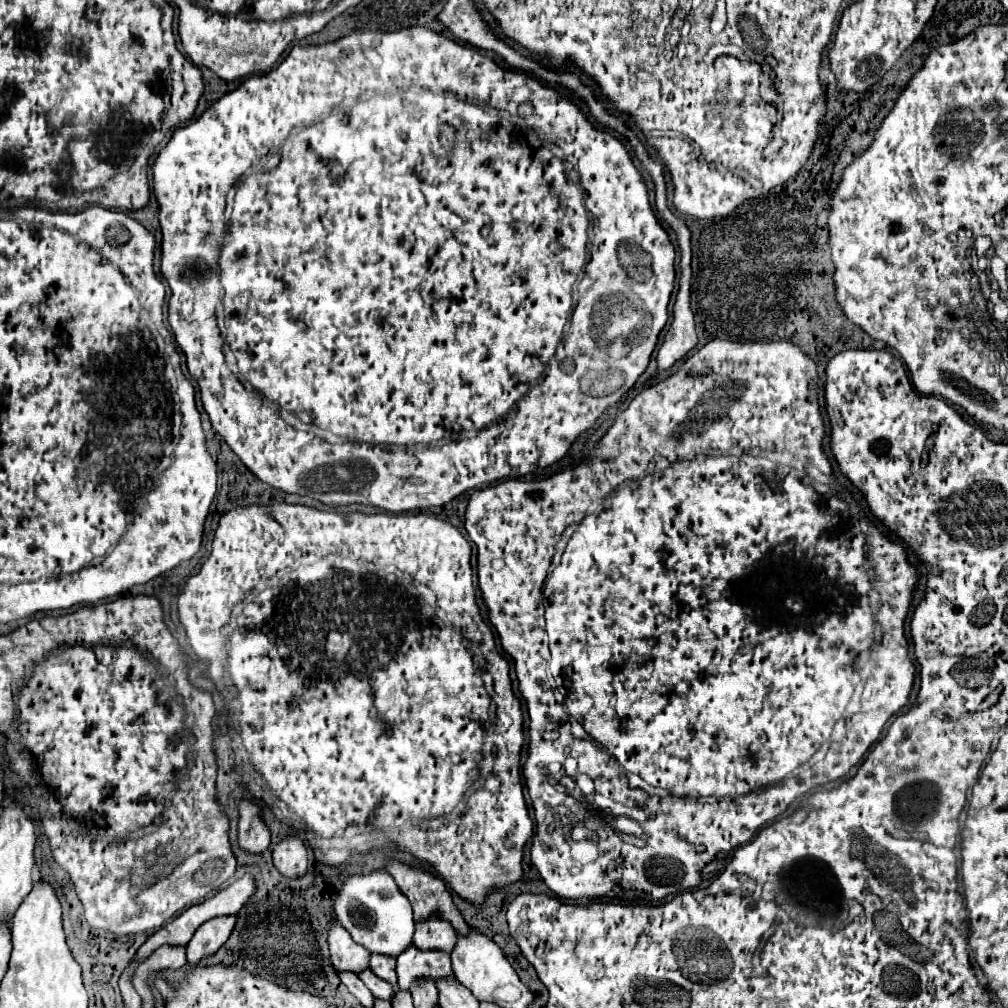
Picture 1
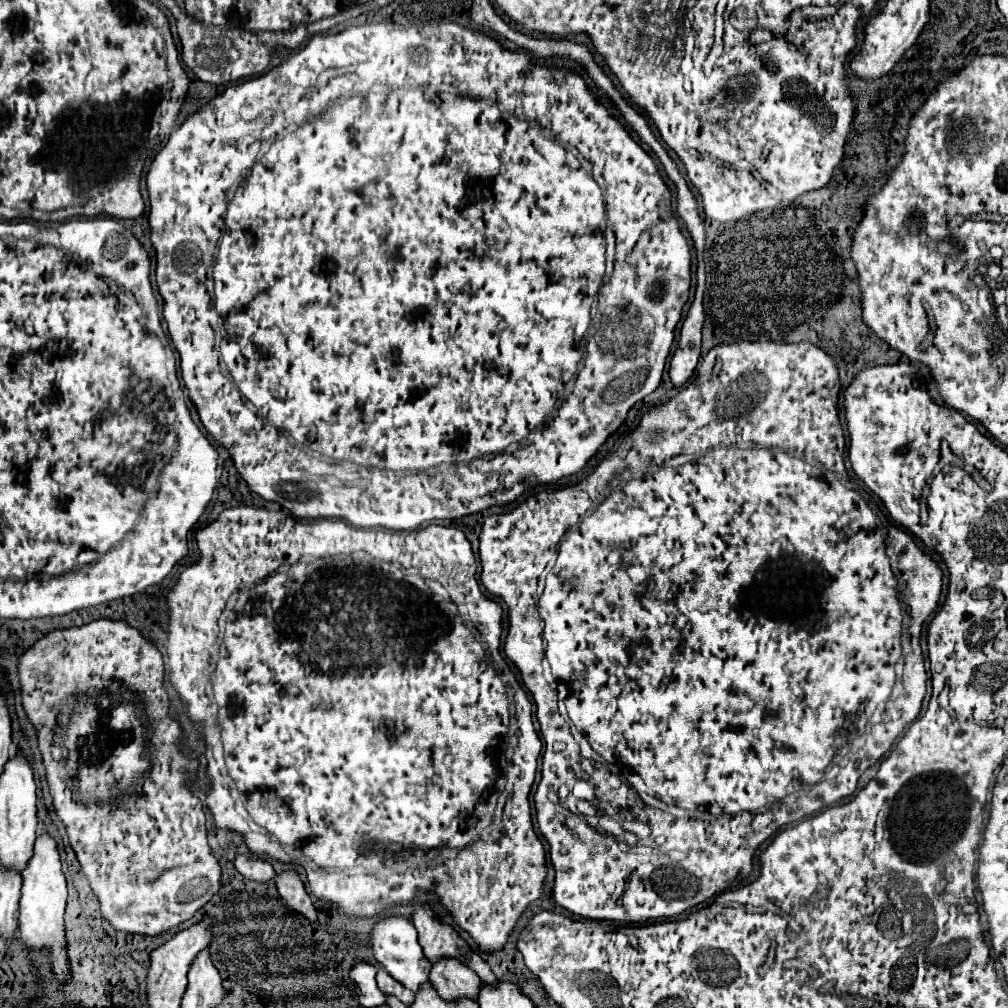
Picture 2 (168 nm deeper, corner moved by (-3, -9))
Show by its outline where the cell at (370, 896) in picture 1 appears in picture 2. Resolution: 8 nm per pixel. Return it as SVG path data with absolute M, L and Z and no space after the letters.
M385 918L381 920L375 930L369 936L371 940L371 950L377 958L377 962L397 980L401 982L405 988L409 988L413 994L417 994L421 990L423 984L429 982L429 972L431 972L431 962L425 958L423 950L419 948L417 942L417 932L415 926L405 920L405 918Z

